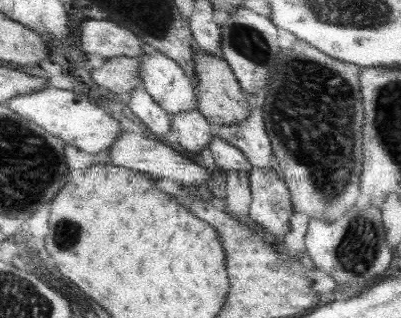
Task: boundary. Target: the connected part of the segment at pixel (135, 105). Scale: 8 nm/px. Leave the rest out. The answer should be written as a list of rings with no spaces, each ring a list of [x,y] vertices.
[[[143,88],[132,90],[126,98],[128,98],[128,102],[124,103],[136,116],[135,120],[144,124],[150,130],[150,134],[157,134],[162,139],[171,130],[168,113],[164,112]]]

